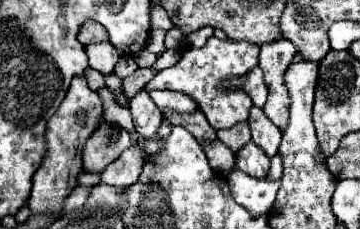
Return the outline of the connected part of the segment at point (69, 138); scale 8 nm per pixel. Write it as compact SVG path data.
M75 75L57 113L47 121L47 131L45 131L47 153L41 161L41 167L33 175L33 189L29 197L31 213L39 213L39 211L59 213L63 199L77 185L75 177L81 171L81 151L83 151L85 139L99 125L101 113L103 113L103 105L99 95L93 89L89 89L87 79L83 75Z

